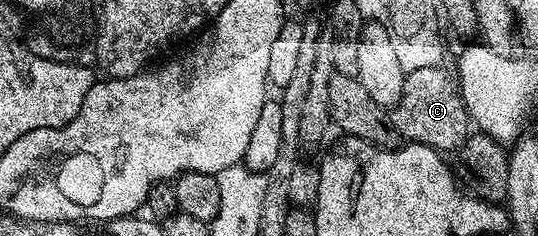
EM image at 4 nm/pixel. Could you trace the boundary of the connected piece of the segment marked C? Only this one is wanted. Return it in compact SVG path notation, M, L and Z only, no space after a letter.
M442 65L436 67L420 67L416 71L407 73L404 79L404 91L400 99L392 106L390 121L396 127L399 138L415 145L431 145L439 151L456 151L466 142L472 132L470 114L466 111L466 104L462 101L462 95L455 78L445 73Z

